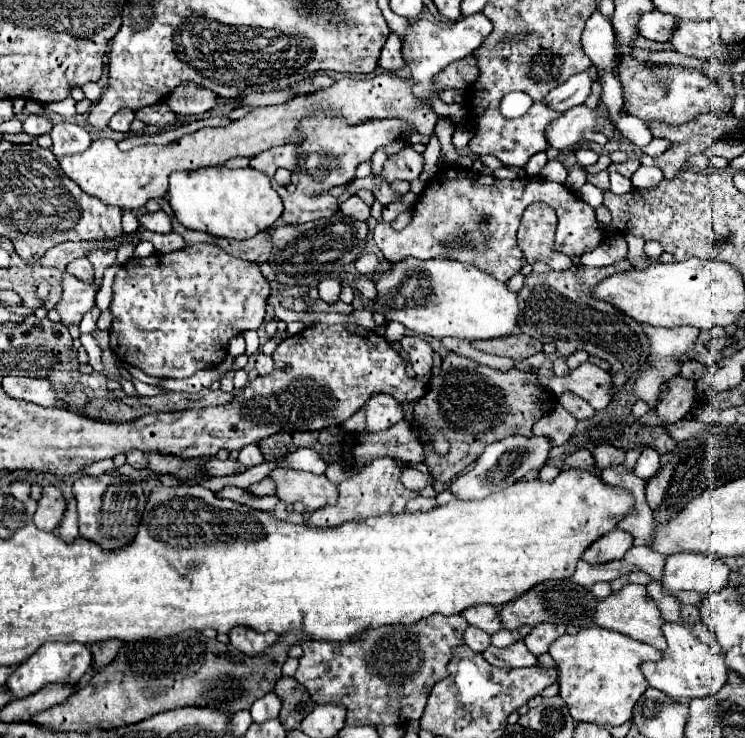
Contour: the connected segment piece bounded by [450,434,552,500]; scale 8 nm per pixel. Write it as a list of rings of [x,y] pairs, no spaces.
[[[518,434],[518,436],[506,436],[502,440],[496,440],[486,446],[486,450],[480,454],[480,458],[476,460],[470,472],[460,474],[450,484],[450,490],[462,500],[478,500],[492,492],[504,490],[508,488],[508,484],[522,480],[528,472],[540,470],[542,466],[546,466],[550,448],[552,448],[552,442],[546,436],[520,436]]]

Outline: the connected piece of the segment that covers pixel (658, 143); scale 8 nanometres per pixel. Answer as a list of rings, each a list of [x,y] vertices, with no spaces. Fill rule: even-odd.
[[[654,138],[648,146],[644,146],[644,148],[642,148],[642,152],[644,152],[644,154],[648,154],[648,156],[652,156],[652,158],[656,158],[656,156],[660,156],[668,146],[670,146],[670,142],[668,142],[668,140]]]

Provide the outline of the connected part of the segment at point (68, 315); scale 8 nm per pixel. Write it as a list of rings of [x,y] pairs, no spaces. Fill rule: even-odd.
[[[68,272],[62,276],[62,296],[54,310],[60,314],[60,322],[64,326],[78,324],[82,316],[96,306],[96,282],[80,280]]]

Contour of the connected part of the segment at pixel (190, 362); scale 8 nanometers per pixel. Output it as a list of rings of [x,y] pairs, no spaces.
[[[200,242],[170,254],[130,258],[124,266],[120,266],[112,284],[110,350],[120,362],[136,366],[150,376],[192,376],[198,370],[218,366],[228,354],[230,338],[246,330],[260,328],[260,324],[264,322],[268,294],[270,284],[260,272],[260,264],[230,256],[214,244]]]

